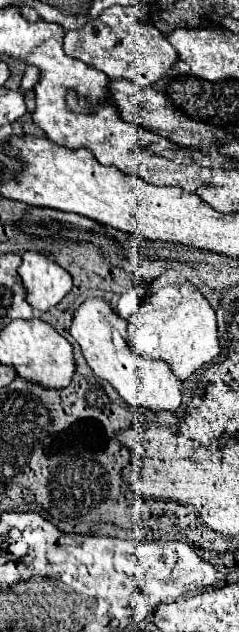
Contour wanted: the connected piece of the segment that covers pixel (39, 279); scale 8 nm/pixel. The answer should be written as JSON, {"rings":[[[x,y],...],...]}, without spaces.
{"rings":[[[24,252],[18,274],[26,286],[28,302],[38,310],[54,308],[72,288],[72,276],[42,252]]]}

